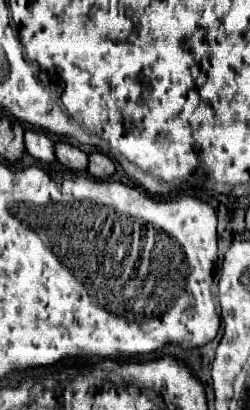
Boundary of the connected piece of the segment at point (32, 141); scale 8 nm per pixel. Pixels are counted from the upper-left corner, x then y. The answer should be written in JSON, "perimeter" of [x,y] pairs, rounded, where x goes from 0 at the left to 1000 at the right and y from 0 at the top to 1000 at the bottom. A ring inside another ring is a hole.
{"perimeter":[[[132,315],[100,320],[100,363],[148,393],[172,393],[172,398],[212,398],[220,393],[212,344],[164,320],[132,320]]]}

